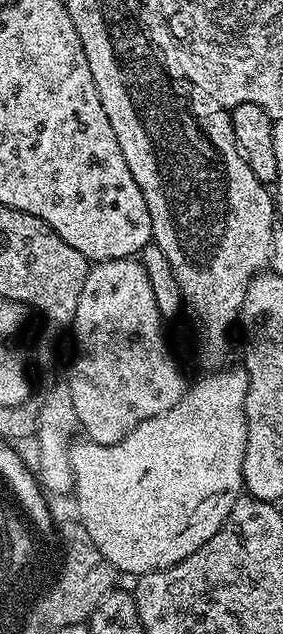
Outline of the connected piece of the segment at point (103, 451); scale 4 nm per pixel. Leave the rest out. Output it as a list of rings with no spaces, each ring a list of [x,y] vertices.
[[[244,366],[229,367],[226,371],[217,371],[214,375],[205,375],[198,383],[190,382],[185,389],[185,396],[177,402],[167,413],[159,413],[159,417],[151,417],[143,421],[123,441],[112,443],[111,445],[99,445],[92,441],[85,443],[74,442],[69,448],[71,465],[75,476],[75,506],[84,511],[85,523],[88,523],[89,531],[93,534],[96,544],[100,544],[103,557],[111,561],[111,565],[116,567],[118,572],[125,571],[132,577],[140,577],[152,571],[162,571],[168,567],[173,567],[179,561],[191,557],[199,545],[211,541],[215,537],[217,530],[227,521],[227,513],[231,513],[231,505],[240,499],[243,494],[245,482],[243,481],[243,453],[247,449],[247,417],[245,416],[245,402],[247,401],[247,373]]]

